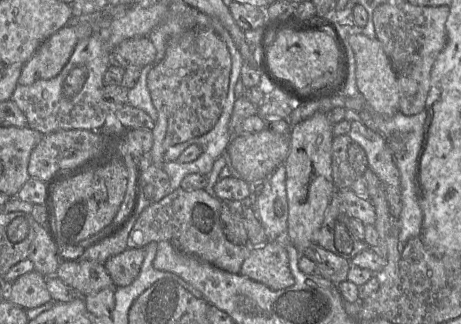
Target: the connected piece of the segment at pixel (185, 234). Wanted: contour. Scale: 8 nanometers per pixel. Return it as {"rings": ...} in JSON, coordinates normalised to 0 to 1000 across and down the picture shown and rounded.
{"rings":[[[388,577],[302,660],[278,725],[275,759],[286,769],[315,765],[325,750],[367,744],[397,781],[425,790],[492,840],[521,846],[542,756],[510,756],[492,738],[477,688],[477,620],[449,586],[406,590]]]}

